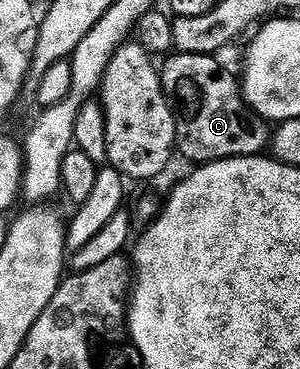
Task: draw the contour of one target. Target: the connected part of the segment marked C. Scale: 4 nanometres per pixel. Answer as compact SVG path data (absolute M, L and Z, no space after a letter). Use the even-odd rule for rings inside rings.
M176 52L161 65L163 94L175 120L175 144L194 163L253 157L269 145L268 122L250 112L241 98L241 85L215 55Z

